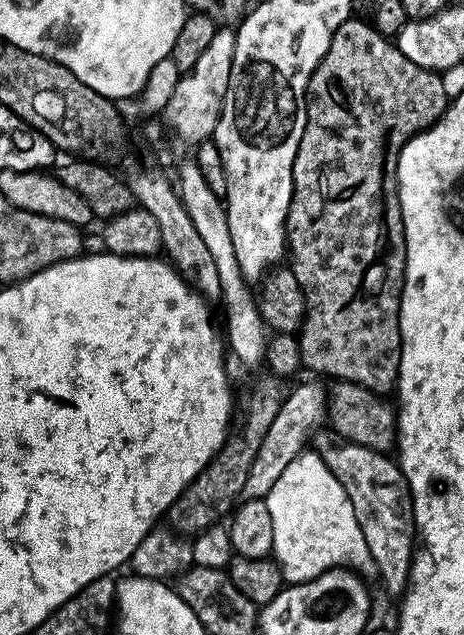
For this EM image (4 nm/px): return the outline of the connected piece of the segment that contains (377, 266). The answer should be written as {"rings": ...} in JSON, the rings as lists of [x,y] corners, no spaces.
{"rings":[[[356,18],[345,20],[340,26],[339,30],[335,30],[335,34],[331,38],[331,46],[327,50],[327,54],[319,62],[319,66],[313,72],[313,77],[309,79],[309,86],[307,89],[307,103],[305,105],[305,130],[303,138],[299,142],[299,150],[295,154],[295,162],[293,163],[293,193],[291,194],[291,204],[289,206],[289,213],[285,218],[285,238],[287,241],[287,256],[291,261],[291,267],[295,278],[299,282],[299,286],[305,295],[305,318],[301,321],[299,329],[299,343],[301,345],[301,362],[307,369],[310,368],[313,372],[322,372],[323,375],[329,376],[333,380],[346,380],[352,384],[363,386],[367,390],[378,394],[389,394],[396,389],[397,386],[397,371],[399,370],[399,358],[401,357],[401,331],[399,330],[399,310],[401,309],[401,286],[405,282],[405,232],[401,229],[401,207],[398,204],[397,198],[397,156],[401,153],[401,147],[404,146],[409,139],[417,132],[423,132],[429,128],[430,125],[437,123],[442,116],[445,115],[447,107],[447,96],[445,100],[445,84],[440,75],[431,70],[427,70],[423,66],[415,66],[415,62],[411,62],[411,58],[403,58],[401,51],[397,49],[396,43],[392,39],[386,38],[373,27],[372,23],[366,22]]]}

